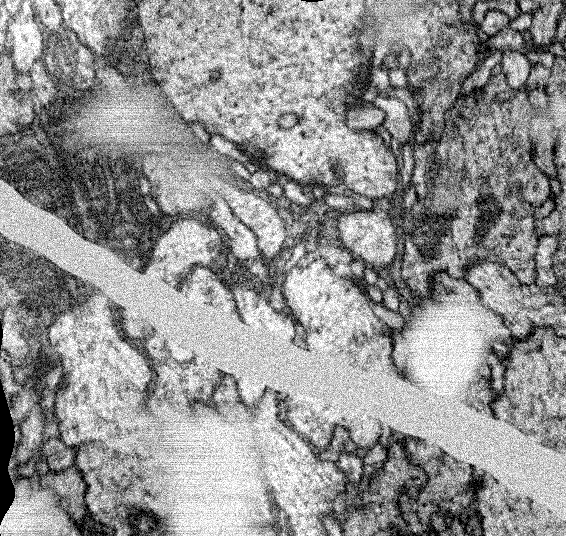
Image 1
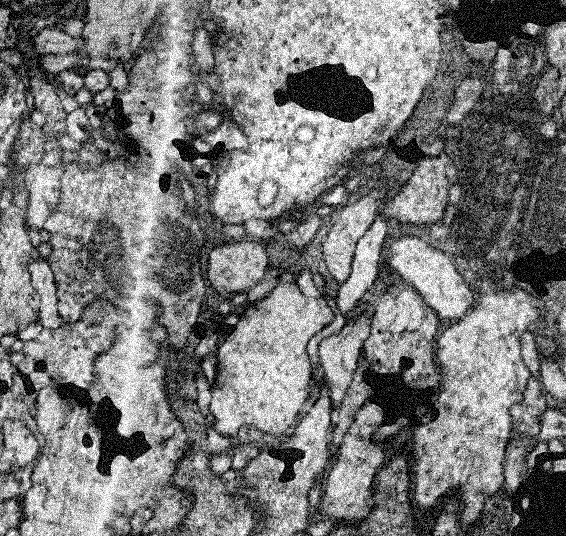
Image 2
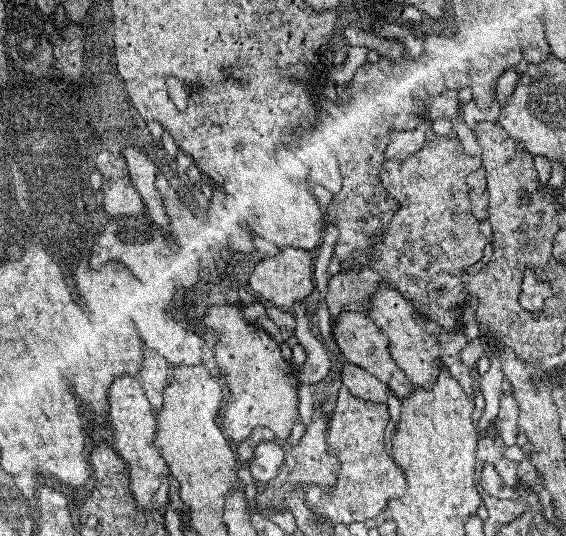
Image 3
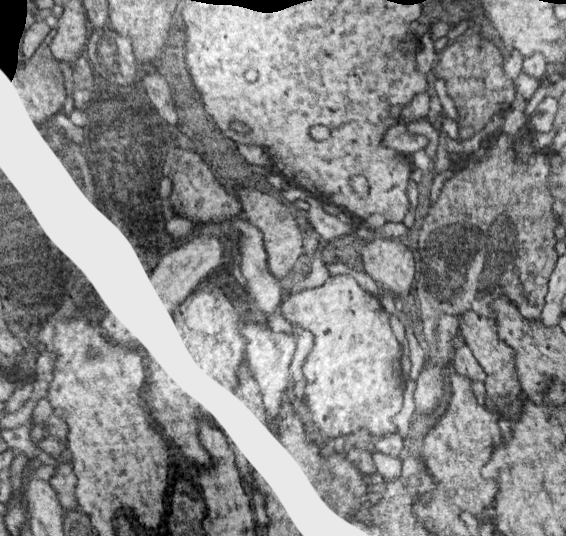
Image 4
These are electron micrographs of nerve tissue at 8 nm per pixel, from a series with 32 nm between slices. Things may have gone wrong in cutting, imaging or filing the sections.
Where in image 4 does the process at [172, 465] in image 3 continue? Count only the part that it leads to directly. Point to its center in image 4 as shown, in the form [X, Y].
[326, 493]

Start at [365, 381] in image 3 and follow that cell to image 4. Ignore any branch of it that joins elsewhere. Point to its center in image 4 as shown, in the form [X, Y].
[465, 364]

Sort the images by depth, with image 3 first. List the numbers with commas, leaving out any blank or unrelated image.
3, 1, 2, 4

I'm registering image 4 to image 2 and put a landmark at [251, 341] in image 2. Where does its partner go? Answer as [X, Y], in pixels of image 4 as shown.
[371, 333]

